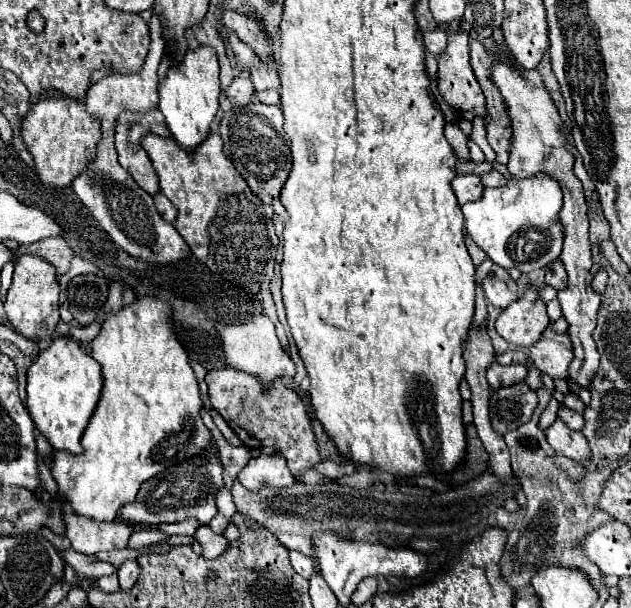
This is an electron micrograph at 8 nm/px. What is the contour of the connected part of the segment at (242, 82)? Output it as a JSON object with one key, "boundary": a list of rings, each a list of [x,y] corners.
{"boundary":[[[241,73],[241,77],[237,77],[225,91],[223,95],[227,99],[231,99],[235,105],[239,107],[245,107],[251,103],[251,97],[255,93],[255,87],[253,87],[253,81],[251,81],[251,75],[249,73]]]}

